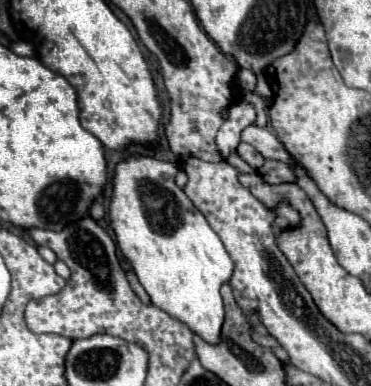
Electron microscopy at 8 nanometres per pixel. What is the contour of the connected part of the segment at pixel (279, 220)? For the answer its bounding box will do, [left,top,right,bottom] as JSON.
[276,204,298,228]

